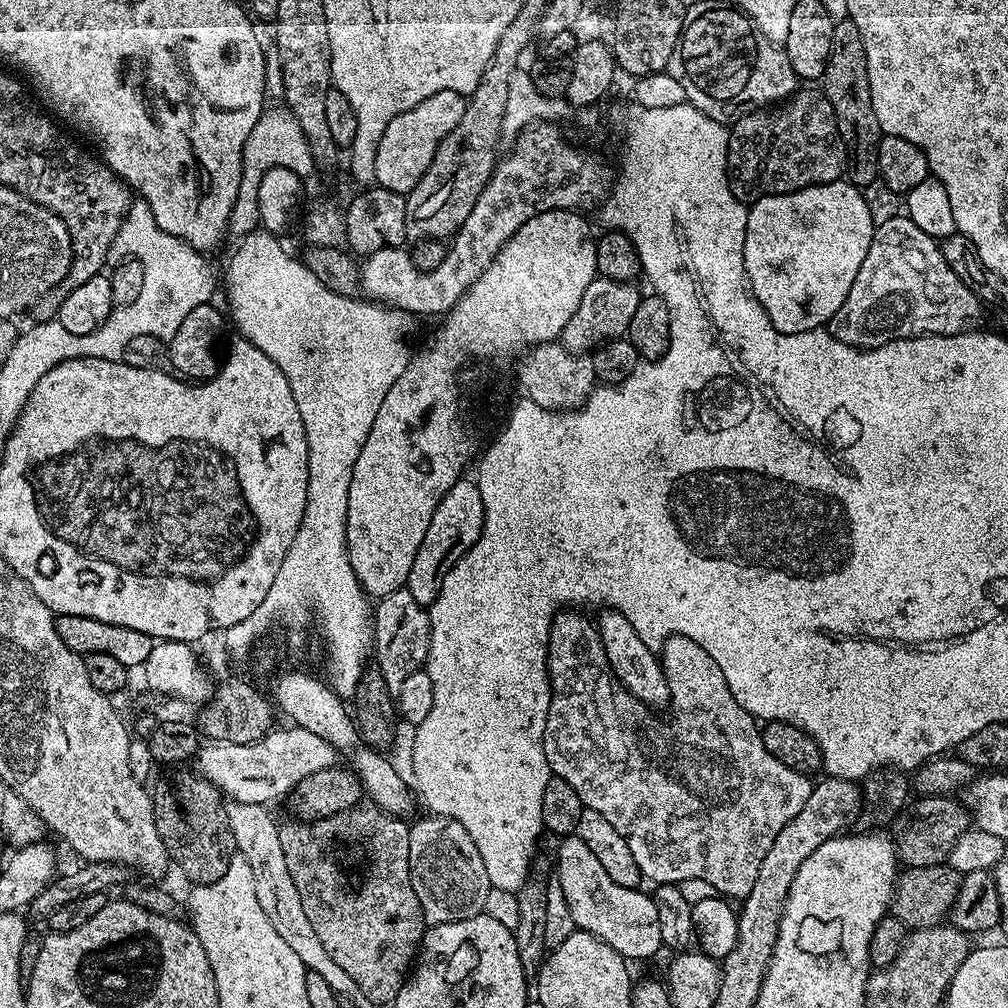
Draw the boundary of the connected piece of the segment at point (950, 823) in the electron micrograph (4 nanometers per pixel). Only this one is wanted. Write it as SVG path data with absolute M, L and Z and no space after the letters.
M951 795L920 796L917 804L913 803L907 809L908 817L906 817L906 812L903 819L899 821L899 823L901 822L900 829L897 830L896 836L894 835L896 855L901 865L921 868L947 861L950 850L954 850L954 842L958 842L958 838L962 838L962 834L970 827L968 809L959 799L952 799L956 798Z

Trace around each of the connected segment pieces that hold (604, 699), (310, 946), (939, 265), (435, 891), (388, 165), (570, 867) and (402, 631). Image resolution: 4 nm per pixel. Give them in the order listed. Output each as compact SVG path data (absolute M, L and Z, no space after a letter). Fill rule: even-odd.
M557 611L552 617L552 629L548 635L548 681L552 683L552 701L548 707L544 731L544 757L548 759L551 775L557 780L570 782L570 786L578 790L578 798L582 798L584 807L598 810L598 814L602 814L602 818L606 818L606 822L610 822L610 826L614 826L614 830L618 830L618 834L626 838L626 846L630 846L630 854L634 854L634 862L638 862L638 870L645 881L653 880L653 885L656 886L680 886L685 882L699 882L724 898L747 897L758 878L762 860L766 858L766 854L770 854L770 846L774 846L774 838L778 838L778 834L782 834L782 826L789 824L798 810L806 806L806 798L810 798L814 787L813 781L808 781L811 779L805 773L790 770L790 766L778 762L778 758L774 758L774 754L766 750L762 728L756 717L751 716L736 701L718 662L714 662L714 658L710 658L710 654L706 654L706 650L698 646L698 642L685 636L669 636L664 642L662 663L664 676L670 686L672 721L669 724L659 724L652 717L655 715L650 714L649 709L620 685L602 646L599 627L576 612L579 611Z
M228 800L228 821L236 839L236 852L245 856L250 868L254 870L254 882L258 894L258 902L262 910L276 924L276 929L290 942L290 950L302 958L304 967L309 972L322 974L324 981L330 985L337 996L345 1001L357 999L358 989L354 978L330 958L326 946L322 946L322 938L314 930L314 922L306 918L306 909L302 906L302 898L298 898L298 886L294 886L294 878L290 878L290 866L286 866L286 854L282 852L280 841L280 824L268 813L263 804L247 804L237 800Z
M901 214L890 218L890 222L875 225L870 250L866 250L858 278L854 278L850 294L846 294L846 302L842 302L838 314L834 314L830 335L838 342L846 342L846 346L877 348L891 340L909 340L915 336L953 336L979 329L980 315L984 311L985 305L970 291L966 282L962 282L962 278L946 266L946 258L942 258L936 239L918 230L907 215Z
M435 814L425 817L410 827L410 878L422 906L425 925L458 922L481 915L486 896L493 887L486 874L486 862L482 862L482 854L474 846L474 838L454 818Z
M440 90L417 108L411 108L406 114L396 118L382 134L382 142L378 146L376 184L401 194L407 194L414 186L418 186L446 134L450 134L450 130L454 130L454 126L462 122L462 114L466 114L467 105L465 93Z
M578 834L563 837L556 852L555 879L566 894L566 906L574 918L577 929L592 935L593 941L602 943L629 962L648 960L663 945L659 929L656 901L640 888L618 886L610 874L598 862L598 857Z
M407 587L399 588L397 592L391 592L379 597L376 608L376 664L375 667L382 674L389 689L399 690L402 682L410 678L410 674L421 671L428 663L428 651L432 645L432 627L428 617L428 608L417 602L414 594L408 592Z

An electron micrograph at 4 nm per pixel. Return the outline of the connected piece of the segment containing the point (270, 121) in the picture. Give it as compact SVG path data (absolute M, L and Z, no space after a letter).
M269 107L258 118L254 130L244 147L244 169L242 170L242 182L238 190L238 198L232 211L231 231L237 232L237 237L243 238L249 232L257 231L260 224L258 214L258 186L262 182L264 173L270 162L292 162L288 160L312 160L312 151L302 134L302 126L294 118L294 114L289 112L287 107Z

